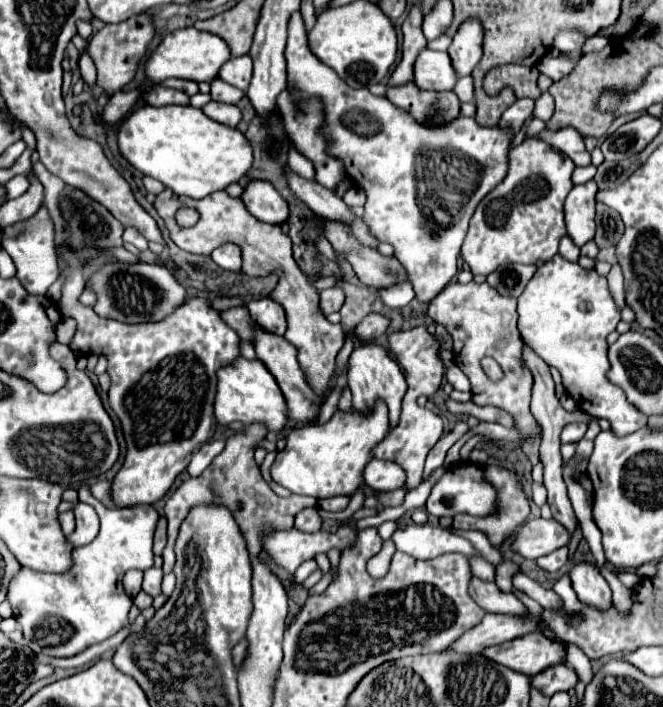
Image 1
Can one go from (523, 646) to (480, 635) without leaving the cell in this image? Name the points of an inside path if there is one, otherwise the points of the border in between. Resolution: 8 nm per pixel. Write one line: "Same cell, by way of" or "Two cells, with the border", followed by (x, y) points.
Two cells, with the border (480, 654), (481, 650), (492, 645), (501, 645), (512, 641), (512, 639), (517, 639), (539, 630)

